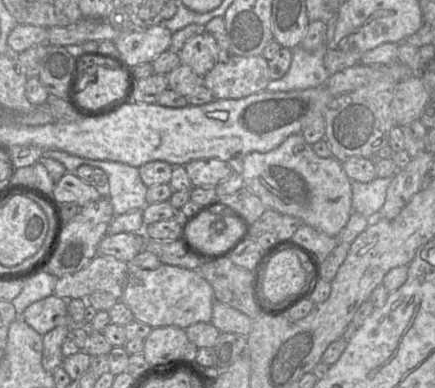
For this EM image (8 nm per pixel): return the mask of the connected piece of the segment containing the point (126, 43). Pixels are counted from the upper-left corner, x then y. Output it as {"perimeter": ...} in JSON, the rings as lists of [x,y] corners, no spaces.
{"perimeter":[[[158,24],[146,30],[121,32],[114,43],[119,52],[115,54],[128,68],[152,62],[161,53],[169,50],[173,33]]]}

